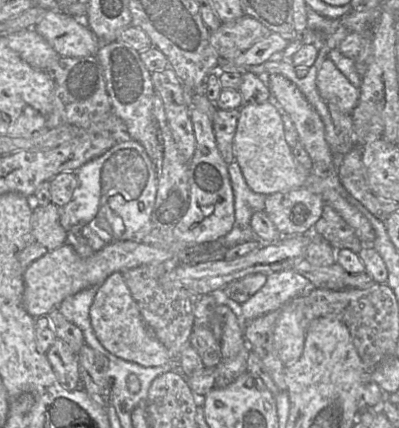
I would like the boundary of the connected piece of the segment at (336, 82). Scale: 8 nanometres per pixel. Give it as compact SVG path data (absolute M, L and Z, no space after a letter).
M329 58L322 62L318 70L317 87L324 100L336 105L344 113L351 114L359 101L359 88L352 85Z

